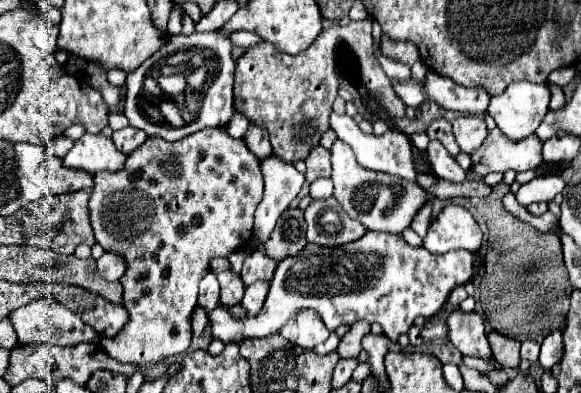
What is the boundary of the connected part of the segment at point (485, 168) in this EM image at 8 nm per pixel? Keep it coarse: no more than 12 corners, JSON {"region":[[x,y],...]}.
{"region":[[491,130],[471,154],[473,172],[535,170],[541,140]]}

